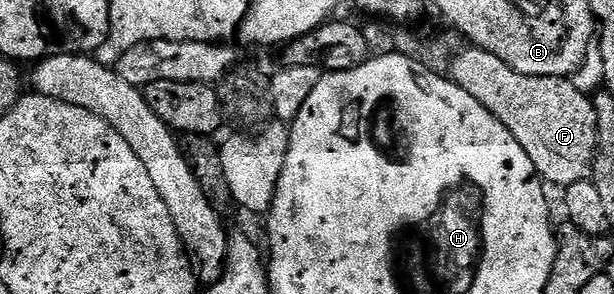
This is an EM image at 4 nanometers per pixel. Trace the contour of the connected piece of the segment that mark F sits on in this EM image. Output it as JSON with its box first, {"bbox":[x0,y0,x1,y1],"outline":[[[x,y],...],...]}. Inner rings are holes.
{"bbox":[447,47,597,186],"outline":[[[467,47],[447,65],[448,76],[471,95],[527,151],[537,176],[550,186],[587,181],[597,160],[597,116],[593,97],[568,77],[536,77],[515,71],[491,51]]]}

